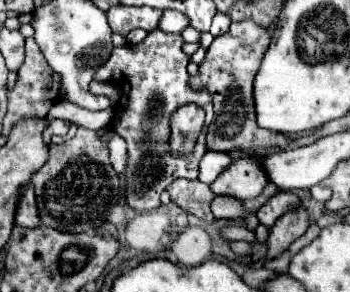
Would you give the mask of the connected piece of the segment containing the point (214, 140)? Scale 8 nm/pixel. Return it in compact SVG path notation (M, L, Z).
M237 22L231 28L217 36L207 50L205 60L199 66L199 76L191 78L191 86L205 86L213 94L213 108L215 108L215 122L207 128L207 148L227 152L233 148L267 148L267 146L281 146L285 150L293 150L301 146L301 142L287 140L283 134L265 130L257 126L257 112L255 112L255 98L253 98L253 80L259 70L261 58L271 42L271 36L265 28L257 26L255 22Z

